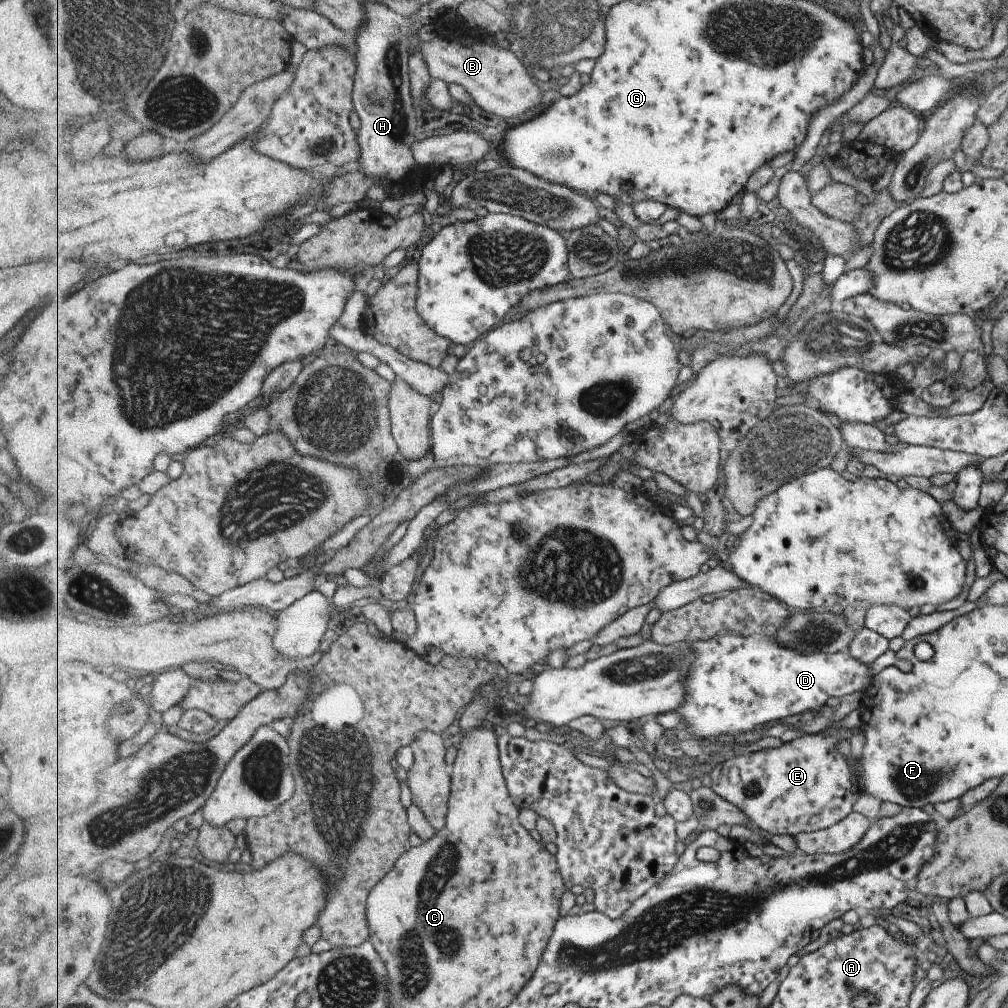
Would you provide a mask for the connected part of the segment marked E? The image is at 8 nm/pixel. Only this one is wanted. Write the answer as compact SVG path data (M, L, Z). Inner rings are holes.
M821 731L805 734L787 742L781 748L760 749L754 753L745 753L732 759L723 760L710 773L711 788L727 802L738 806L768 836L797 836L803 832L814 832L834 826L847 817L853 796L849 784L849 768L845 757L835 748L835 737L823 736Z

